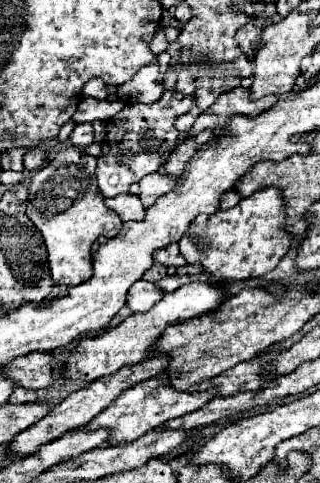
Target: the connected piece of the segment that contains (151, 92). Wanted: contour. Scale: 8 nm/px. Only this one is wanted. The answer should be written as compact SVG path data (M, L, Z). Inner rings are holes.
M153 59L153 63L141 67L137 71L137 75L127 81L125 85L119 85L117 95L124 100L127 99L129 103L155 103L164 92L162 83L155 81L155 71L159 69L159 61Z

